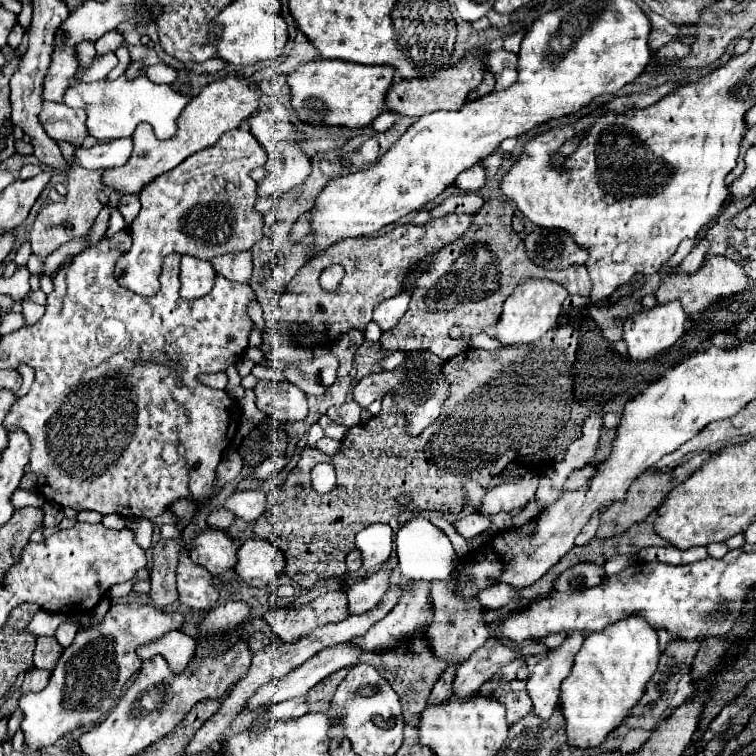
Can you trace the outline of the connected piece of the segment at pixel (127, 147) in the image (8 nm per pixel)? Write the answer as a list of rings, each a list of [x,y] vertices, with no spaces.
[[[115,139],[107,143],[97,143],[95,147],[77,147],[73,165],[85,167],[85,169],[105,169],[105,167],[121,167],[127,163],[133,151],[133,139]]]

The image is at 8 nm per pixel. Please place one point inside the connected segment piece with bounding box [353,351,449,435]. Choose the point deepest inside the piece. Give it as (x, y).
(418, 385)

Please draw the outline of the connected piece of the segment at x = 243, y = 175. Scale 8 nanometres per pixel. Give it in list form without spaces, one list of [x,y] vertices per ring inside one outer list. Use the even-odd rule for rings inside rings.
[[[243,129],[227,131],[215,145],[193,153],[169,173],[147,183],[141,197],[141,211],[131,223],[131,249],[119,257],[115,279],[139,295],[159,291],[161,263],[169,253],[189,253],[213,259],[225,253],[241,253],[263,239],[265,215],[257,213],[257,183],[251,179],[255,167],[265,165],[267,155],[259,141]]]

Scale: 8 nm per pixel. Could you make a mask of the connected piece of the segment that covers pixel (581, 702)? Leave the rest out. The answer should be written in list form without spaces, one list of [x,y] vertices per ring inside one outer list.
[[[629,615],[603,631],[589,633],[575,655],[569,677],[561,683],[561,709],[567,721],[569,743],[577,747],[603,743],[607,733],[611,733],[641,699],[645,683],[657,669],[659,655],[657,631],[641,615]]]

